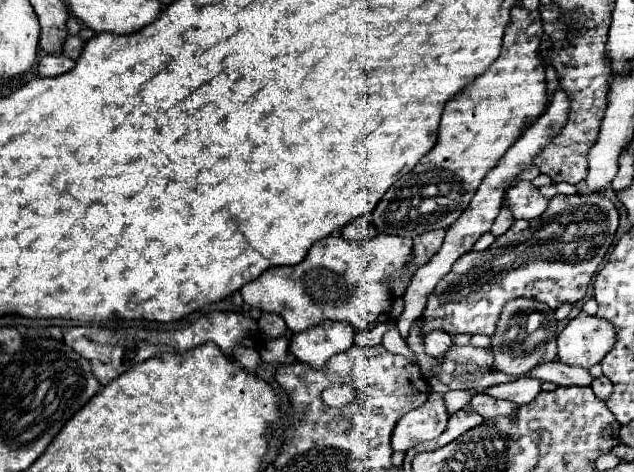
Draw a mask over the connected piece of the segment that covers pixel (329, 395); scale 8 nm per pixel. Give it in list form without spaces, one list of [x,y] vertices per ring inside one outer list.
[[[335,383],[335,385],[329,385],[321,397],[329,407],[345,407],[355,399],[355,389],[345,383]]]

